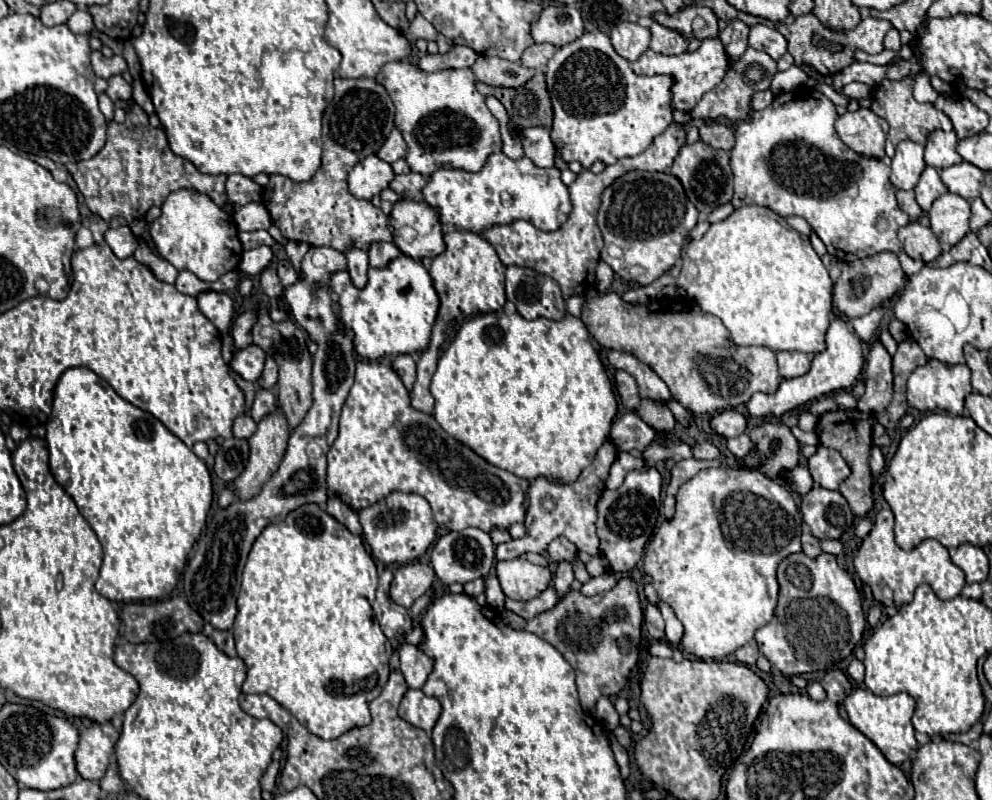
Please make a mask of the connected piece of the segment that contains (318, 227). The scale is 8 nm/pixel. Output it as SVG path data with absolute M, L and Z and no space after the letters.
M336 78L334 86L334 100L328 104L322 118L324 154L320 170L308 182L294 182L286 176L272 174L268 186L264 186L262 202L286 240L298 240L310 246L330 246L340 252L346 252L350 246L368 250L372 242L392 242L388 218L370 200L352 196L346 178L354 164L376 154L386 142L386 136L394 128L394 104L386 88L372 78Z

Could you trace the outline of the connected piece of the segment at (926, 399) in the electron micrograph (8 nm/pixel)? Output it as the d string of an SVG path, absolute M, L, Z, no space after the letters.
M930 360L930 364L916 368L908 378L908 404L920 412L950 412L950 414L964 414L964 398L972 392L970 386L970 368L966 364L950 366L938 360Z

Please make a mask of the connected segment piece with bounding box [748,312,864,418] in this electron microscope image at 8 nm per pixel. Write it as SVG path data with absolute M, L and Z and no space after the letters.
M834 312L834 318L830 322L830 328L826 332L826 346L828 346L826 352L820 352L820 354L814 356L812 366L804 376L798 376L798 378L792 378L792 380L782 380L774 394L756 392L748 402L748 412L754 418L768 418L768 416L778 418L784 412L790 412L790 410L794 410L794 408L798 408L802 404L808 404L808 402L812 402L812 400L816 400L820 396L852 388L858 382L862 366L864 366L862 340L854 332L850 332L848 322L836 312Z

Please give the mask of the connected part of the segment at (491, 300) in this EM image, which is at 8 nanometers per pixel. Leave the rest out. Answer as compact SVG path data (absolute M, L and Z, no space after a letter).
M456 230L444 236L446 240L446 250L432 260L430 266L430 276L434 280L436 294L440 298L440 308L438 316L432 328L432 340L428 350L420 356L418 360L418 378L414 382L414 388L410 392L410 404L412 408L432 414L434 410L434 398L430 396L430 380L438 362L438 348L444 342L446 328L454 322L462 322L470 316L478 314L488 314L488 312L498 312L502 310L506 296L504 296L504 272L506 266L500 262L494 246L480 234L470 232L470 230Z

